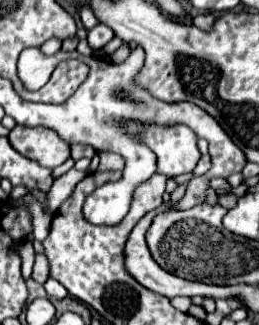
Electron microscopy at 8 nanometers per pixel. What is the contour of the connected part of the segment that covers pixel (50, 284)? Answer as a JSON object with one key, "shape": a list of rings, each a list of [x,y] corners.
{"shape":[[[48,279],[48,281],[44,283],[44,289],[46,289],[46,293],[48,293],[50,297],[54,297],[54,299],[62,299],[62,297],[68,295],[66,289],[64,289],[58,281],[54,281],[54,279]]]}

